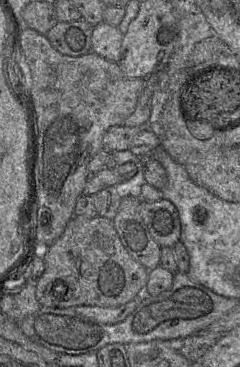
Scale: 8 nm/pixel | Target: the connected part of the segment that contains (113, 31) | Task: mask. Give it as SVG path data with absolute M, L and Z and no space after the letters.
M105 21L93 27L91 36L91 52L101 57L119 63L124 34L117 26Z

